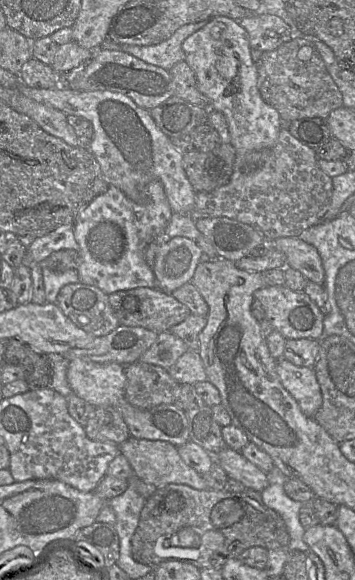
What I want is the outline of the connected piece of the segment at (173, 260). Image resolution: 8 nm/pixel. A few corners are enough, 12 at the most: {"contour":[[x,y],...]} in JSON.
{"contour":[[173,237],[152,266],[158,289],[191,282],[204,258],[198,244]]}

